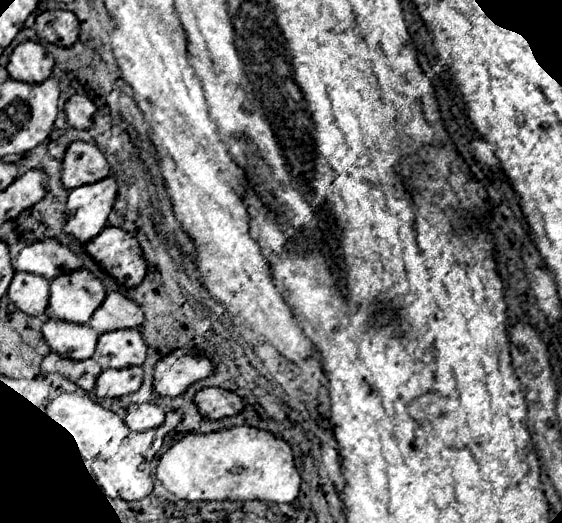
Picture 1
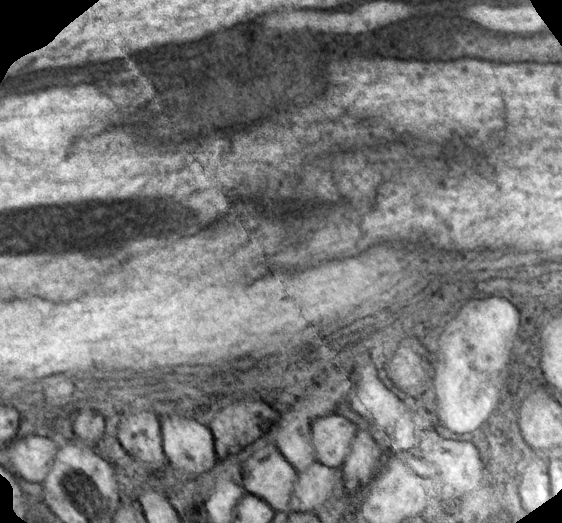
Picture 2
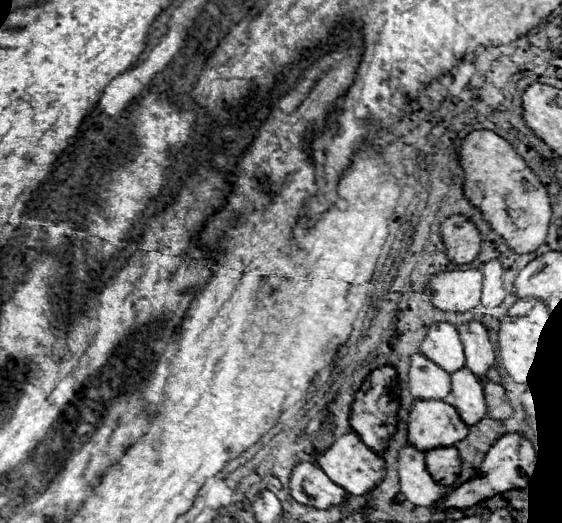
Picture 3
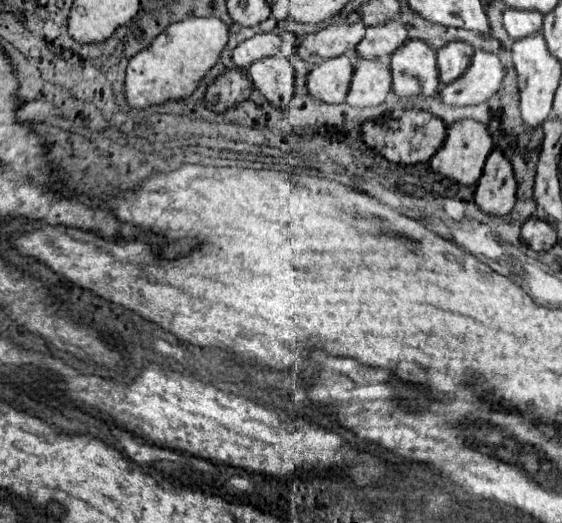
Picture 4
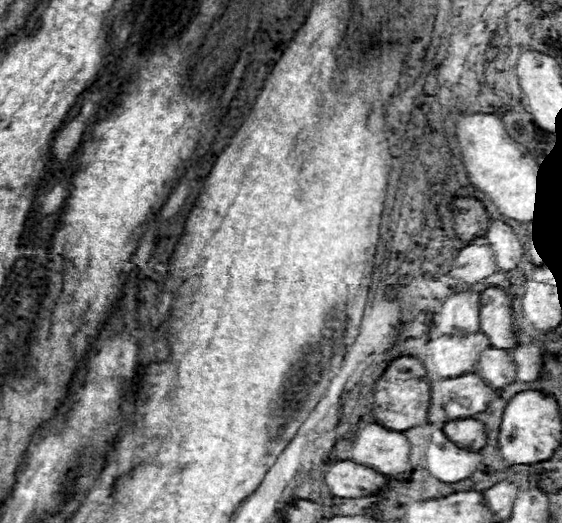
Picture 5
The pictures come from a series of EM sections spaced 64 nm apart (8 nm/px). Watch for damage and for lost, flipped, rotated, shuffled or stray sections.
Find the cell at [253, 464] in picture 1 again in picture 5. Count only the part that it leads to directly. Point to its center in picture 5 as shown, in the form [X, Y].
[511, 179]

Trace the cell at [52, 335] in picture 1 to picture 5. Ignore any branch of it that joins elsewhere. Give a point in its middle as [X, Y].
[495, 366]

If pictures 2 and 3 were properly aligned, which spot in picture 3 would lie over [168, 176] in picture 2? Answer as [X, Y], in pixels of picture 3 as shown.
[142, 282]

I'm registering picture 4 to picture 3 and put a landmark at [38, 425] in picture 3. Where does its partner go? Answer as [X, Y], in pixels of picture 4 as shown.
[483, 468]

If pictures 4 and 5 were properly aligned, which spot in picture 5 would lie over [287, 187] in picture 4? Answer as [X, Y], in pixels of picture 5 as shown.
[355, 281]

